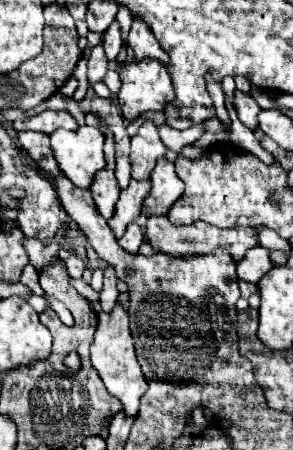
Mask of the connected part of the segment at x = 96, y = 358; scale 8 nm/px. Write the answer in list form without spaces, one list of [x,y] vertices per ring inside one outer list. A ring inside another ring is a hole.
[[[116,303],[114,311],[110,315],[108,313],[98,315],[98,327],[96,327],[94,343],[90,349],[90,361],[92,361],[92,367],[98,371],[100,379],[104,381],[108,393],[122,401],[122,413],[128,417],[136,417],[140,399],[146,393],[148,383],[142,375],[142,369],[140,369],[136,353],[134,353],[134,341],[132,341],[130,327],[128,327],[128,313],[126,313],[126,309],[122,309],[120,303]]]

